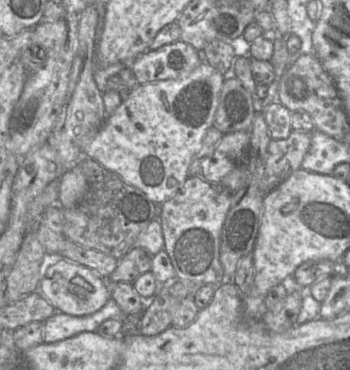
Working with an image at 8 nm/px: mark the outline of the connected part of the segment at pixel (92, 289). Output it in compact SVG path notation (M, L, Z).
M66 258L47 266L39 286L44 294L43 297L49 301L56 311L72 316L93 314L111 299L107 280L97 275L90 268Z

